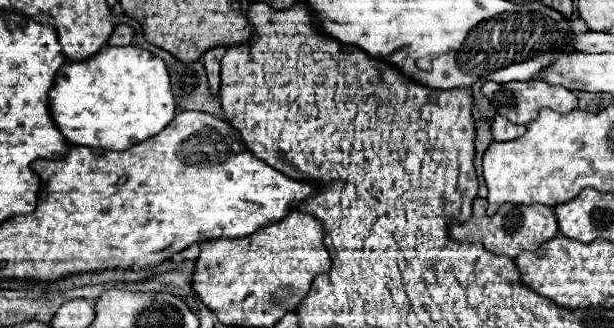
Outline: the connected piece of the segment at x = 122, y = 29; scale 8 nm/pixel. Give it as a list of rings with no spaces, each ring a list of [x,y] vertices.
[[[118,24],[108,40],[110,46],[128,46],[134,40],[134,28],[128,24]]]

